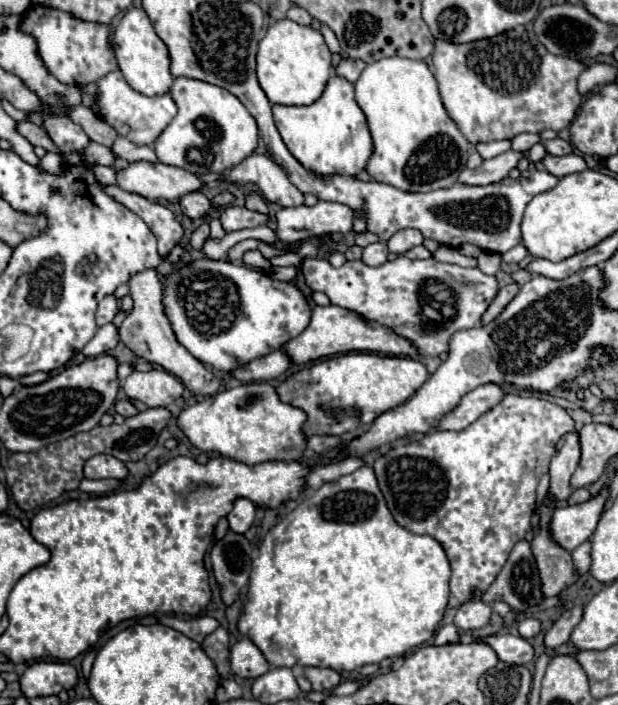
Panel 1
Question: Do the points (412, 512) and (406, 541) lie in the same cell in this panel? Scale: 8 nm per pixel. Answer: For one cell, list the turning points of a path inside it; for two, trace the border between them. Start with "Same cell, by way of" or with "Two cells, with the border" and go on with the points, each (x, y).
Two cells, with the border (387, 502), (391, 515), (393, 515), (394, 520), (400, 526), (407, 528), (410, 532), (414, 532), (414, 534), (433, 536), (435, 539)

